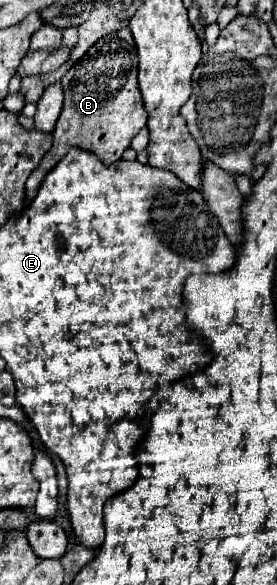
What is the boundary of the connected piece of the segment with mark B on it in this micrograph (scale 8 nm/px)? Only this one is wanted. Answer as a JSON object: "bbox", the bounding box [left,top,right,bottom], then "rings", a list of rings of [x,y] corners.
{"bbox":[25,27,147,201],"rings":[[[129,27],[113,31],[99,39],[61,79],[65,103],[53,131],[53,147],[41,159],[39,167],[29,175],[25,199],[31,201],[45,175],[67,155],[71,147],[85,147],[97,153],[105,165],[115,163],[131,145],[131,139],[147,123],[147,109],[137,87],[137,47]]]}

